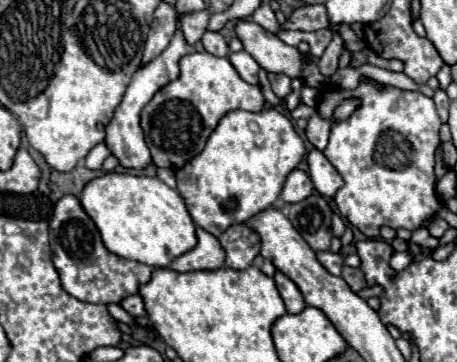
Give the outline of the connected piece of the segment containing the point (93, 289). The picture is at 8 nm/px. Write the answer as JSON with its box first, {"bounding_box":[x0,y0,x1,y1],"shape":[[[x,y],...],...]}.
{"bounding_box":[49,196,151,304],"shape":[[[63,196],[57,202],[53,218],[49,222],[49,234],[53,264],[59,272],[61,284],[77,300],[93,304],[119,304],[121,298],[125,298],[125,294],[137,294],[139,286],[149,282],[151,278],[151,266],[119,258],[105,248],[97,226],[91,222],[85,210],[81,210],[79,198],[75,196]]]}

